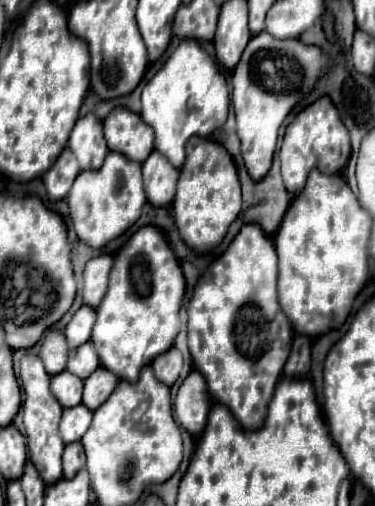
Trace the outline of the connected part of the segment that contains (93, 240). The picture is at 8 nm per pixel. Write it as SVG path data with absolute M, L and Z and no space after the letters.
M106 154L102 170L84 170L74 180L68 192L68 206L74 230L80 240L92 248L104 248L112 238L120 236L128 226L132 226L142 212L146 202L142 164L122 158L122 154Z

